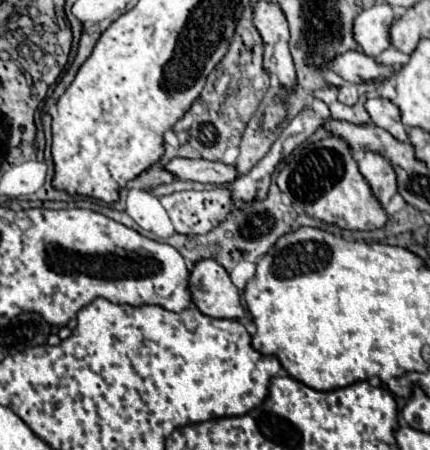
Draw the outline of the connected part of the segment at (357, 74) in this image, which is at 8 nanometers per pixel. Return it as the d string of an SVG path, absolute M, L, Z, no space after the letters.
M347 51L347 53L331 59L325 63L325 69L333 71L339 77L343 77L345 81L353 81L353 83L365 83L365 81L373 81L377 77L393 75L391 67L377 65L373 57L367 57L361 51Z

